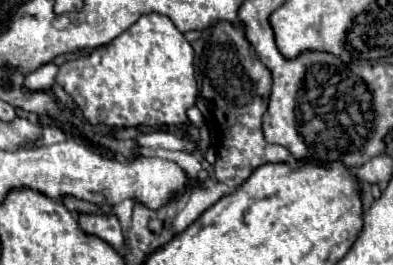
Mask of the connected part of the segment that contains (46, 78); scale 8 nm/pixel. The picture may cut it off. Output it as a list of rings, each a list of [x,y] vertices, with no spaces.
[[[44,64],[40,66],[38,70],[26,74],[24,78],[24,86],[28,90],[42,90],[42,92],[48,92],[54,84],[54,76],[56,76],[56,64]]]

